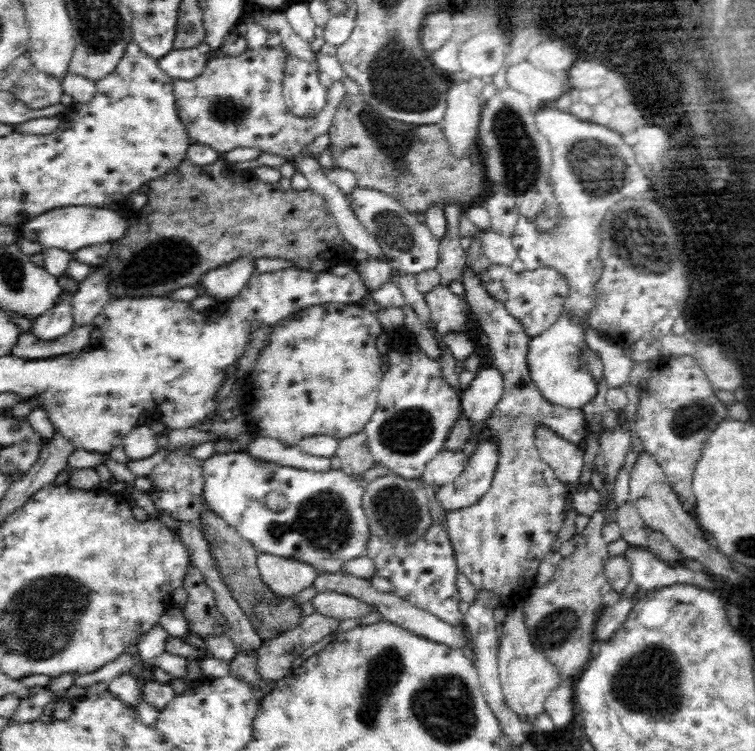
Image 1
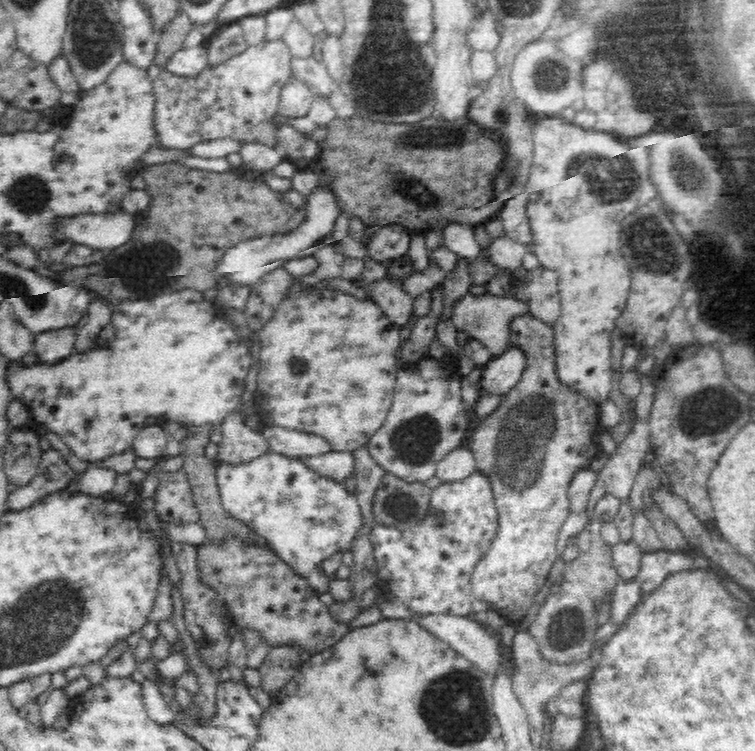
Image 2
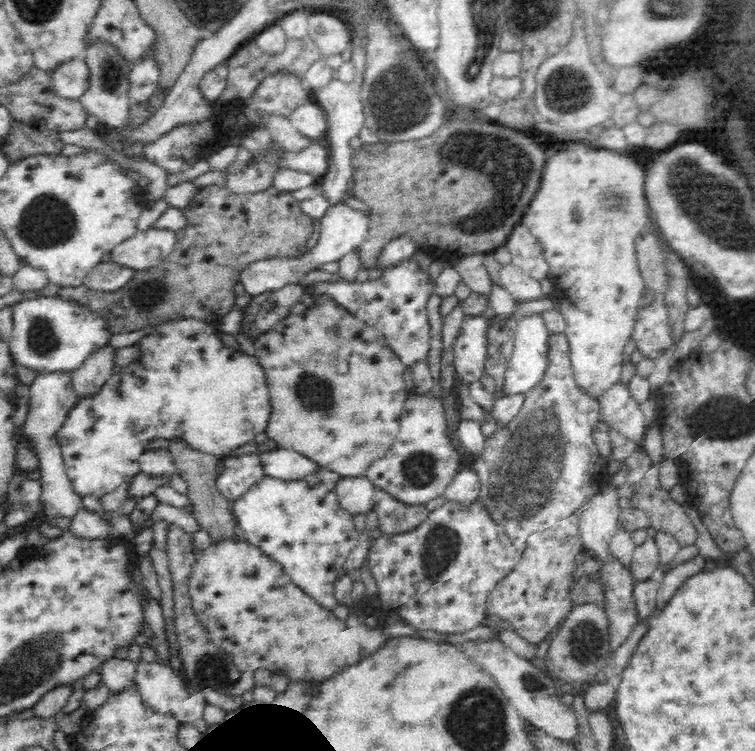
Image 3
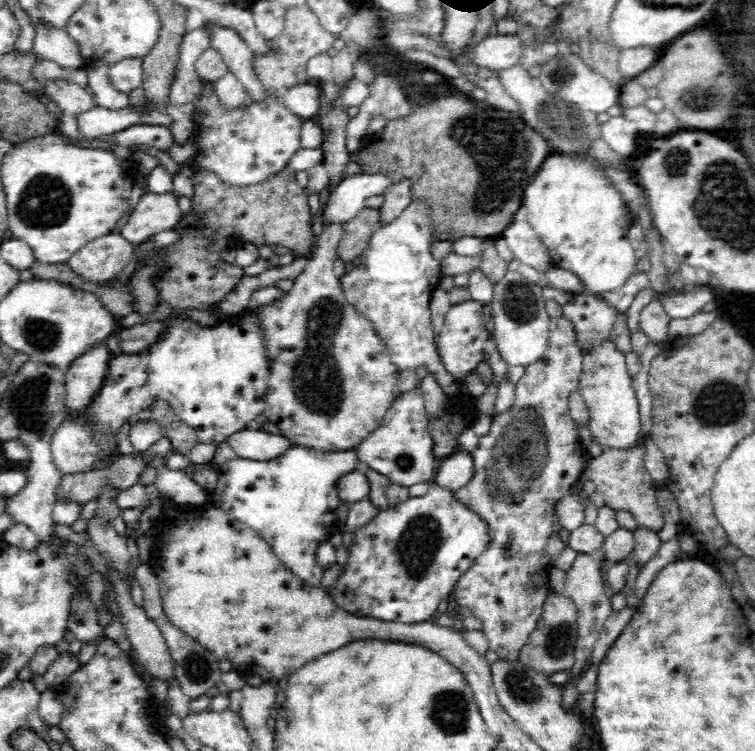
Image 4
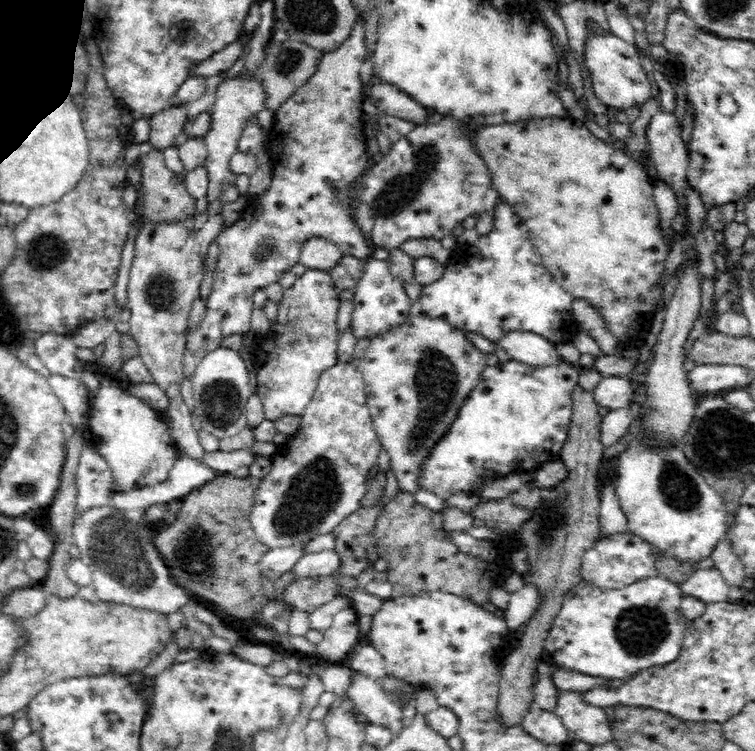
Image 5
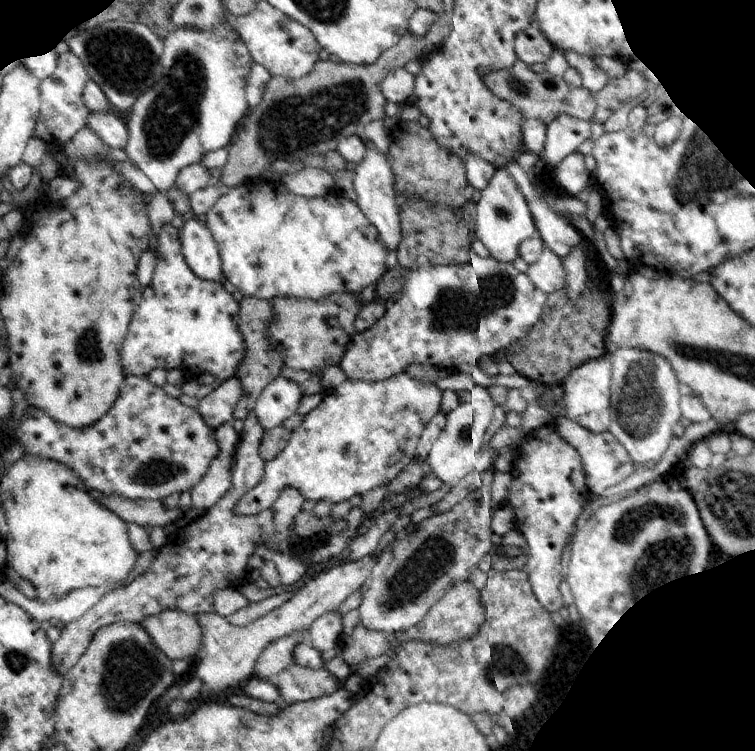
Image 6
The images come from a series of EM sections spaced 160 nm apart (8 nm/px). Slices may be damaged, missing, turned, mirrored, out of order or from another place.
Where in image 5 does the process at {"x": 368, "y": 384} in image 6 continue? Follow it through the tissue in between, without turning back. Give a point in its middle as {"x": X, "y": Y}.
{"x": 289, "y": 358}

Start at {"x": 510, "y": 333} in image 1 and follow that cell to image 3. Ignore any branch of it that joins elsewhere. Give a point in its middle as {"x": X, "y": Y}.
{"x": 536, "y": 471}

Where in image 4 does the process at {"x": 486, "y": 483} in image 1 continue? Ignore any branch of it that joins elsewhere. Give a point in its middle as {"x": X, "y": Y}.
{"x": 407, "y": 561}

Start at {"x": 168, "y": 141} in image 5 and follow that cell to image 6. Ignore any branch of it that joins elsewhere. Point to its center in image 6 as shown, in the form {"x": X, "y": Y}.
{"x": 295, "y": 683}

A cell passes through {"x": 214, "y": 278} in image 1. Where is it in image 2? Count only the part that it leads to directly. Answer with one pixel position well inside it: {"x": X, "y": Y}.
{"x": 251, "y": 258}

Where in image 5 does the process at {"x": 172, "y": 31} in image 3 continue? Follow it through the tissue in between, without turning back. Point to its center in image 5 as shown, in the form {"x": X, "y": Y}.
{"x": 557, "y": 535}

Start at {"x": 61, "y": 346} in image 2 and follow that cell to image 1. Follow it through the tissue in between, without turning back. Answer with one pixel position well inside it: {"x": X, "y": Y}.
{"x": 58, "y": 321}

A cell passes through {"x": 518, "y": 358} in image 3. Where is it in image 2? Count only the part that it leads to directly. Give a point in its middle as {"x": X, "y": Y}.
{"x": 502, "y": 373}

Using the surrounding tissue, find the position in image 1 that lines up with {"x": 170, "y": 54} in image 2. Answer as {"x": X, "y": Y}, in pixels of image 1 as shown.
{"x": 178, "y": 52}

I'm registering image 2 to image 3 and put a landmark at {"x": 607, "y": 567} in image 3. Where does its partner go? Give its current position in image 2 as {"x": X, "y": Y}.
{"x": 589, "y": 556}

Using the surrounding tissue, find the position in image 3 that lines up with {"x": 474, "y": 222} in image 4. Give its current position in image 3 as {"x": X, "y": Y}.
{"x": 483, "y": 239}

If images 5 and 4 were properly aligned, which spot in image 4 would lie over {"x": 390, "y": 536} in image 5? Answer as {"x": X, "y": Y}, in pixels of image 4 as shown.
{"x": 319, "y": 225}

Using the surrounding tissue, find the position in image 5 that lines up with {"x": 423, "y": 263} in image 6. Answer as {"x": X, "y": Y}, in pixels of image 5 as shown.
{"x": 374, "y": 499}

